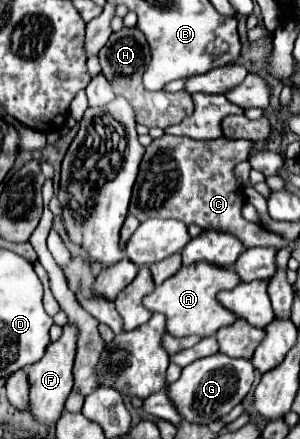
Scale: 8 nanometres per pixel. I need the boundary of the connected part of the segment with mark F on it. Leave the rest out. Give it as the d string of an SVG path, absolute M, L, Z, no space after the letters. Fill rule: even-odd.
M66 323L62 327L62 335L58 341L50 343L44 357L36 363L32 363L28 371L28 381L30 381L30 413L36 417L40 423L54 423L60 417L60 411L64 409L64 401L72 391L72 365L74 365L74 353L76 353L76 325Z

